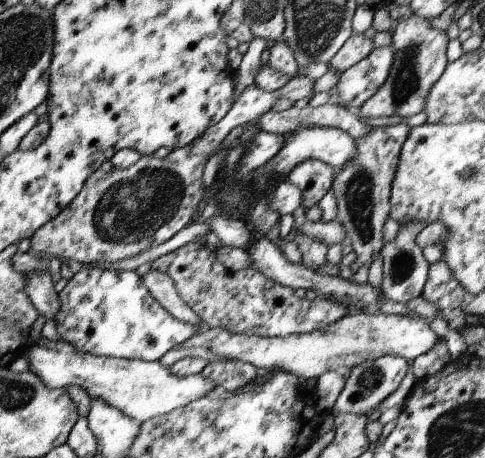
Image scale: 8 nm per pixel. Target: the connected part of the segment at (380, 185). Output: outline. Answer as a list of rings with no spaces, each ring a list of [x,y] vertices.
[[[405,123],[373,127],[363,137],[355,139],[355,157],[349,159],[339,175],[335,175],[331,193],[337,205],[337,219],[345,231],[345,241],[351,245],[355,253],[355,261],[349,267],[353,275],[359,267],[371,265],[377,255],[381,255],[381,247],[385,245],[381,239],[383,223],[391,213],[391,181],[395,175],[395,167],[399,163],[401,145],[405,143],[411,127]]]

